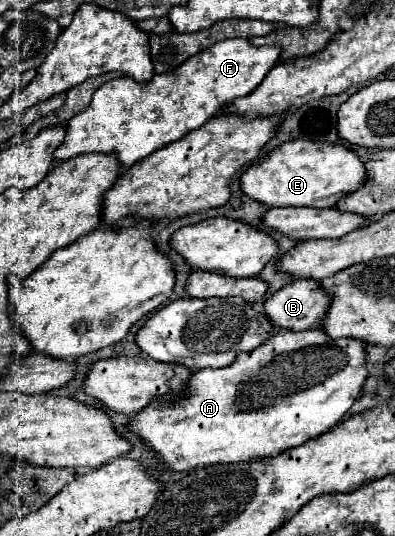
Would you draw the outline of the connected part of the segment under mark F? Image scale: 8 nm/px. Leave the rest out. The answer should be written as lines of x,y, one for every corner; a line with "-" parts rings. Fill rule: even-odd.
233,38
233,40
221,40
219,44
213,44
211,48
191,56
179,68
175,68
171,72
155,74
153,80
149,80
149,82
135,84
135,80
125,78
125,76
109,80
93,94
89,108
85,112
75,114
69,120
69,124
65,128
65,132
67,132
65,140
55,150
55,160
63,162
73,156
87,154
87,152
101,152
101,154
113,152
121,164
121,172
125,172
137,160
153,154
161,146
167,146
179,138
183,138
187,132
203,126
209,118
213,118
217,112
221,112
225,106
229,106
235,98
251,94
263,82
267,72
279,62
279,56
281,56
281,48
277,48
277,46
257,48
243,38

